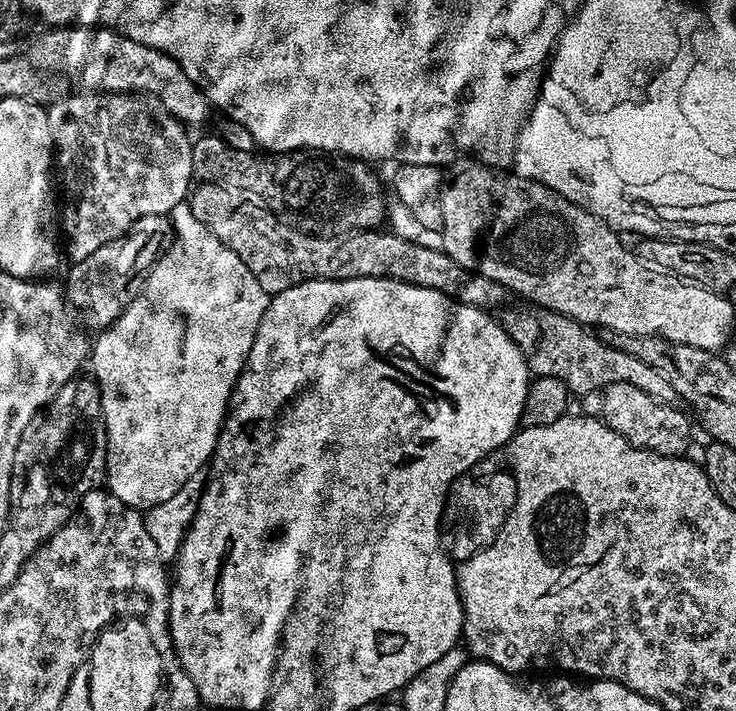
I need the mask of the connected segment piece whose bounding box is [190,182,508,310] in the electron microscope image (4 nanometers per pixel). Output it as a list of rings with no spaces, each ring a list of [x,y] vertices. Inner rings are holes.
[[[204,182],[193,187],[190,192],[190,204],[192,200],[192,212],[190,214],[197,219],[199,225],[209,228],[213,234],[258,278],[258,286],[269,294],[275,294],[282,290],[290,290],[290,286],[298,286],[307,280],[353,280],[354,278],[386,278],[387,280],[401,280],[407,284],[413,284],[419,288],[438,290],[451,296],[461,304],[474,305],[485,310],[490,306],[503,305],[504,298],[508,296],[506,288],[493,279],[478,275],[469,268],[458,266],[458,262],[450,258],[436,246],[422,246],[418,242],[410,242],[406,238],[396,235],[391,230],[385,232],[372,232],[373,230],[356,230],[351,234],[320,234],[324,236],[307,236],[304,232],[296,230],[280,230],[281,217],[276,216],[267,208],[261,206],[255,199],[250,198],[249,193],[230,188],[224,182]]]

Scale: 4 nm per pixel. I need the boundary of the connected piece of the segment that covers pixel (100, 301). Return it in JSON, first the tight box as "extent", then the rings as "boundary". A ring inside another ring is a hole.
{"extent":[66,216,172,329],"boundary":[[[147,216],[134,222],[132,229],[114,238],[114,242],[106,242],[106,246],[94,250],[90,258],[82,258],[71,265],[66,300],[73,309],[80,308],[89,329],[109,328],[130,306],[132,299],[140,294],[144,288],[144,277],[162,255],[164,232],[172,232],[172,221],[168,216]]]}

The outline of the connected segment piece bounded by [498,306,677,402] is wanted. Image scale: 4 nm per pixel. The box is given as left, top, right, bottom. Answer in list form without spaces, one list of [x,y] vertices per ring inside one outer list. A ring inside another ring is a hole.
[[[539,306],[524,307],[528,308],[505,307],[505,312],[499,313],[498,319],[506,334],[510,334],[522,350],[533,377],[558,378],[567,386],[569,393],[576,395],[577,392],[580,396],[587,392],[599,393],[614,382],[626,382],[630,386],[638,386],[638,390],[646,390],[646,394],[658,401],[672,402],[677,399],[672,381],[663,372],[654,370],[654,366],[646,366],[642,358],[634,358],[634,354],[626,354],[626,350],[610,346],[595,331],[568,316]]]

